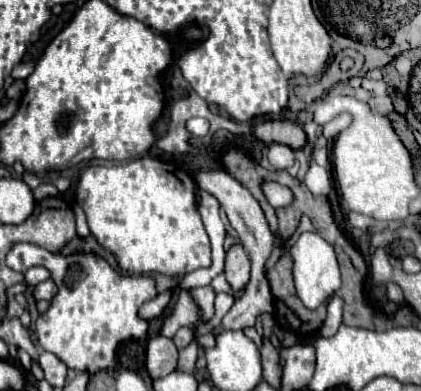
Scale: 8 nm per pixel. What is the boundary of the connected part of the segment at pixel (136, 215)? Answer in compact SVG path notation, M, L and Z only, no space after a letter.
M137 158L126 164L115 161L107 166L89 166L77 182L77 202L87 216L89 230L95 234L101 246L117 256L123 270L133 274L161 272L171 276L187 274L211 264L209 236L195 206L195 188L195 180L187 170L155 158Z

